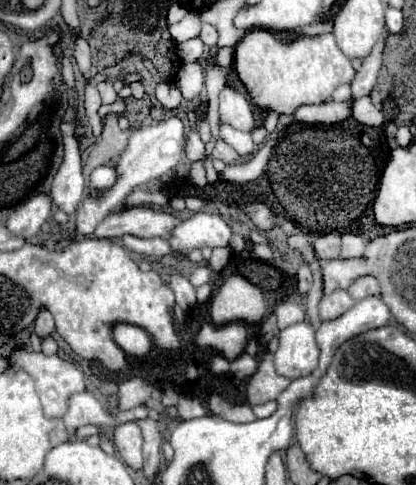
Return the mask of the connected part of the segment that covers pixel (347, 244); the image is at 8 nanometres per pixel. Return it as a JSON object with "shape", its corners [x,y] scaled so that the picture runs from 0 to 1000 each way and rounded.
{"shape":[[[829,480],[829,485],[825,485],[820,530],[825,530],[825,534],[834,534],[834,530],[868,530],[868,526],[873,526],[873,513],[877,513],[877,501],[882,501],[882,493],[873,493],[873,489],[863,489],[863,485]]]}

